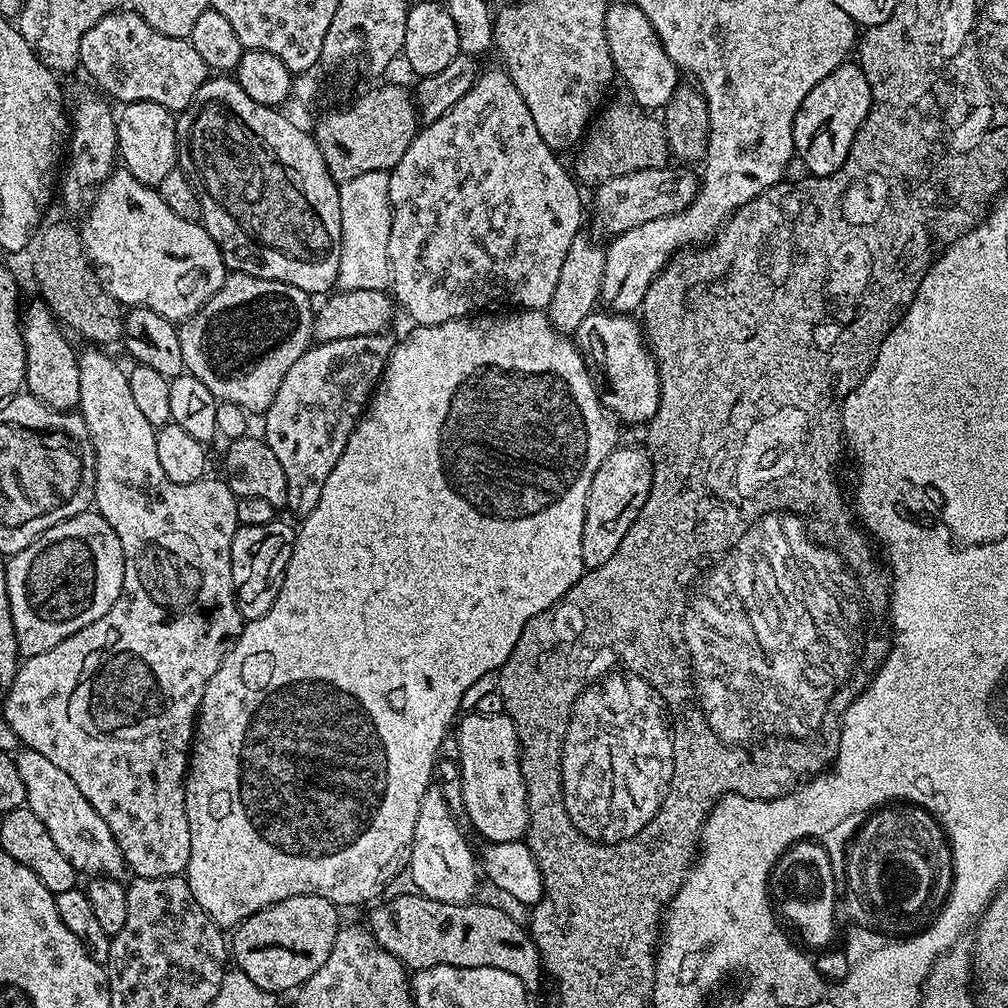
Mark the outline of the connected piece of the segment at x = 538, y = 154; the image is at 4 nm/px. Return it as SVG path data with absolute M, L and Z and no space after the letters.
M481 71L476 77L472 89L469 90L442 118L432 124L424 124L417 131L415 138L406 146L406 154L388 172L390 178L390 206L392 207L392 225L390 226L390 250L388 265L390 266L390 292L395 303L408 311L408 316L417 325L441 324L451 320L462 320L473 314L480 314L483 308L492 308L495 304L509 304L512 310L544 310L550 298L554 298L554 290L558 286L558 273L562 271L562 261L566 259L566 250L570 250L570 242L581 235L580 223L584 220L584 204L580 201L581 189L574 179L573 173L560 165L561 157L552 151L546 142L542 142L542 134L538 134L538 126L534 126L534 118L530 110L526 110L526 102L522 102L522 94L514 86L507 72Z

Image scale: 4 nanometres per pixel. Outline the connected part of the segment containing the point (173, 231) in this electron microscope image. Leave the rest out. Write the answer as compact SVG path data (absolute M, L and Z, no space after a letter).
M123 166L117 167L96 189L96 197L91 204L88 205L83 213L84 225L79 225L78 231L80 241L84 247L84 254L87 263L96 271L98 282L106 290L106 294L110 294L115 298L121 306L131 306L133 308L149 308L158 314L162 314L168 320L173 322L183 322L188 317L193 316L198 309L210 297L212 297L218 289L224 284L226 269L224 259L218 250L218 246L214 242L214 238L210 238L210 234L205 230L203 223L195 220L187 220L186 218L178 218L178 214L174 214L174 210L170 210L170 206L166 206L166 202L160 197L157 189L146 186L142 182L138 182L138 178L134 178L134 174L127 172Z

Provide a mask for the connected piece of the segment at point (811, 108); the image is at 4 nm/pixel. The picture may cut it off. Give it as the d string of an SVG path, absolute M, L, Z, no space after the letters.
M856 62L839 64L814 86L814 90L810 90L810 94L806 94L794 118L792 137L795 155L809 168L807 171L811 175L829 176L842 166L842 162L846 162L850 146L868 116L871 105L870 82L866 82L866 74Z

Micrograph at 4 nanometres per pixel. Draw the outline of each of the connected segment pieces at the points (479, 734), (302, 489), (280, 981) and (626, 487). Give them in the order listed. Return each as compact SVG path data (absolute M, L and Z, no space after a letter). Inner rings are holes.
M469 711L461 715L454 735L460 751L460 778L462 798L465 800L464 816L476 827L480 836L485 836L489 845L523 841L528 830L528 795L522 766L520 765L520 739L514 722L506 714L478 714Z
M384 332L362 337L338 338L317 343L290 366L282 386L274 394L274 402L262 413L262 438L274 450L286 473L286 508L296 518L314 510L330 470L338 466L338 458L350 442L350 434L364 415L376 384L388 364L394 340Z
M295 895L294 898L283 899L271 904L258 914L252 915L236 926L233 938L230 938L230 952L237 969L244 972L256 986L273 994L281 994L284 990L296 990L318 970L333 949L334 938L337 937L342 921L338 916L339 907L322 898L321 895Z
M616 447L598 466L594 482L590 482L590 494L586 498L586 518L582 526L582 562L585 569L610 562L614 550L622 546L622 538L634 526L634 518L642 510L652 485L653 457L643 447ZM641 448L641 449L640 449Z

